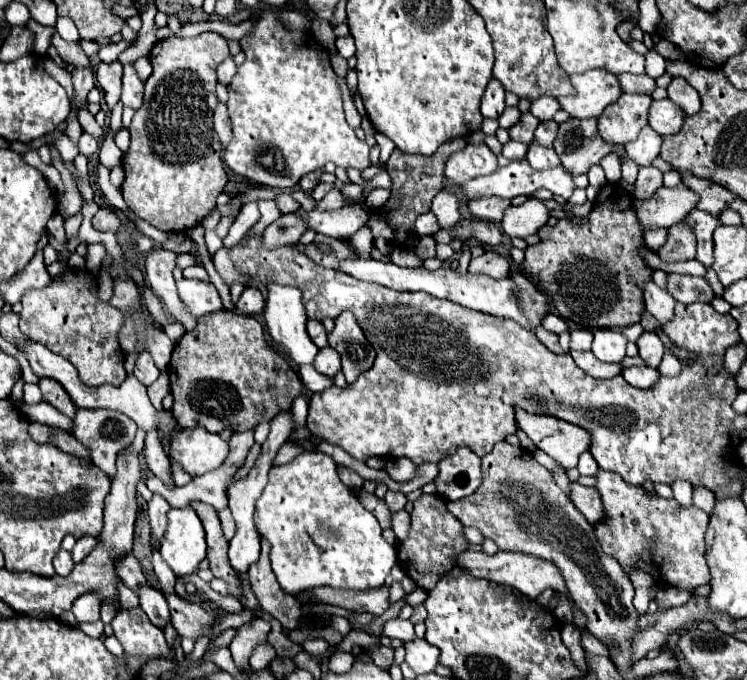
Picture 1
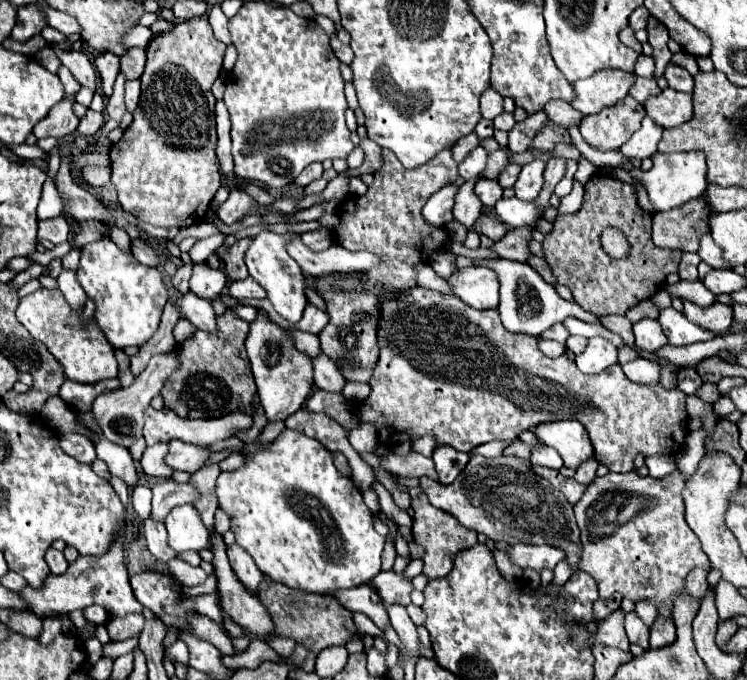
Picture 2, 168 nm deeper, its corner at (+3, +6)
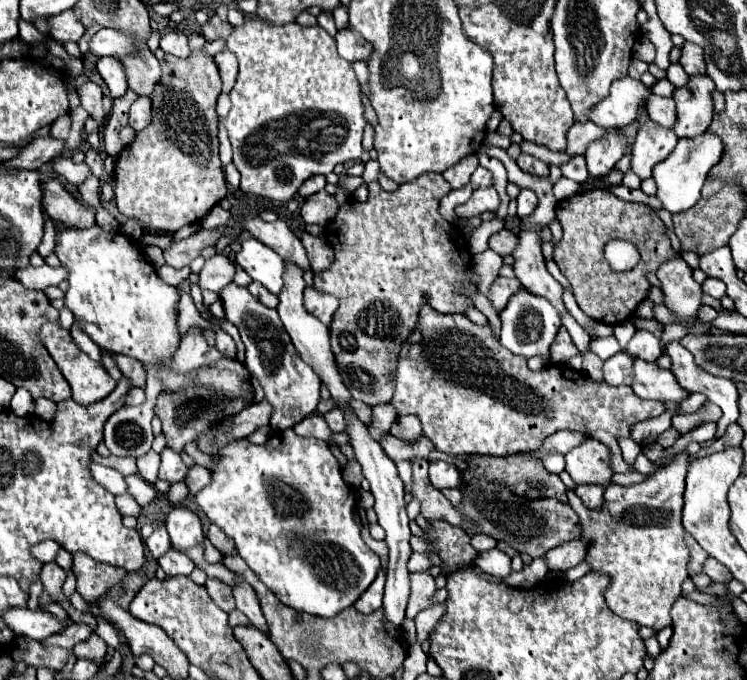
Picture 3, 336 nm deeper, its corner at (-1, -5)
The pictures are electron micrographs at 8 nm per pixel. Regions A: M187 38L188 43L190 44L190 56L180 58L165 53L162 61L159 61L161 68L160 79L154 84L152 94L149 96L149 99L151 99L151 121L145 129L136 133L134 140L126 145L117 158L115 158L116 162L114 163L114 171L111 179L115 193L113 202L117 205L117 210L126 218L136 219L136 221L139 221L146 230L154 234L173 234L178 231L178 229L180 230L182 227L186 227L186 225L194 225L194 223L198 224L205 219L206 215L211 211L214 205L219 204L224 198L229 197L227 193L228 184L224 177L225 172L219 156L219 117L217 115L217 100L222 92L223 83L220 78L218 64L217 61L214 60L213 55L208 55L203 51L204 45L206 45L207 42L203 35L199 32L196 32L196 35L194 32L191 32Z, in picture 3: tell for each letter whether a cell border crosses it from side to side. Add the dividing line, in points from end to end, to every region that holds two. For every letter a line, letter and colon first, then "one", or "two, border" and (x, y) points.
A: one

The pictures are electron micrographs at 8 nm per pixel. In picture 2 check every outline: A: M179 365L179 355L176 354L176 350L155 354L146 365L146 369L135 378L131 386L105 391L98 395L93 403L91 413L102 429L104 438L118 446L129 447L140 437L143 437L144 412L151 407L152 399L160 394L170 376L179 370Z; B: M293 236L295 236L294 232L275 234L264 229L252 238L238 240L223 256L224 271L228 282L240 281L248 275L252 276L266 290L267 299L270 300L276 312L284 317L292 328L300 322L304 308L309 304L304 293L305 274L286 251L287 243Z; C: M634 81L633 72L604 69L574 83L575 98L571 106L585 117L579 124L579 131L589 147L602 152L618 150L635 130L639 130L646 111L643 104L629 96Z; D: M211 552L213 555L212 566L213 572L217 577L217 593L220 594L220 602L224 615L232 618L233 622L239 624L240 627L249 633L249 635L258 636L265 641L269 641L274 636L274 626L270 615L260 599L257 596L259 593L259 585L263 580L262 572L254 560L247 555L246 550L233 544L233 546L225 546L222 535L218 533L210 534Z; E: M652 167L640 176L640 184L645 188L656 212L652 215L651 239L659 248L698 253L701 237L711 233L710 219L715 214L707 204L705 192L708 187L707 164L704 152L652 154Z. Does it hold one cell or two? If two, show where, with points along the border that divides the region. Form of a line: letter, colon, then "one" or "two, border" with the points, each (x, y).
A: one
B: two, border (250, 238), (244, 253), (244, 263), (249, 274)
C: two, border (628, 95), (614, 105), (604, 107), (585, 117)
D: two, border (227, 547), (225, 550), (227, 559), (235, 577), (251, 593), (256, 595)
E: two, border (704, 195), (694, 197), (677, 207), (656, 211)

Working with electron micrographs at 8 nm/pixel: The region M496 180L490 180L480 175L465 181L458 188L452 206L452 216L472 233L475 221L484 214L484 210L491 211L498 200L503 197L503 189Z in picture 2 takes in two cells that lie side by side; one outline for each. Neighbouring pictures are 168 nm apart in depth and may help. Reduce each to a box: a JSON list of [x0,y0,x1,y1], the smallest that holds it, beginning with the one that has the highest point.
[[452,175,484,233],[474,177,503,211]]

